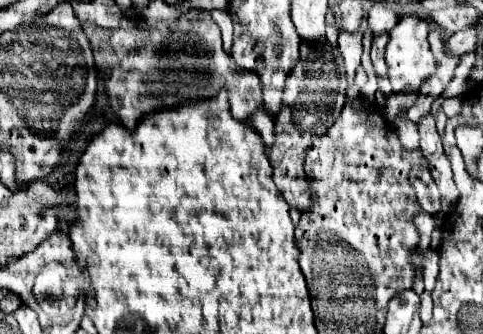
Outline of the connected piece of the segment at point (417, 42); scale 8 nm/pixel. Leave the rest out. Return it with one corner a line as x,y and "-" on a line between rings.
403,17
399,23
391,29
391,41
387,45
387,67
389,67
389,81
391,81
392,93
397,95
401,92
419,91
421,83
429,79
435,73
435,57
429,49
427,41
429,33
429,23
421,21
419,17

